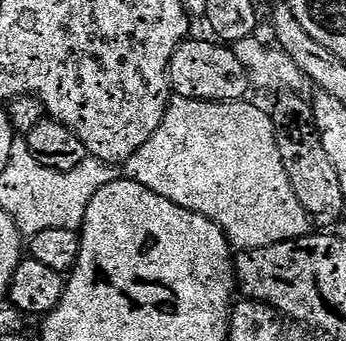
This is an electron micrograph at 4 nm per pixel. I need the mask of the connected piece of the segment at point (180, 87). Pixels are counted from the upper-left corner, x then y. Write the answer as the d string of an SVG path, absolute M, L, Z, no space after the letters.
M184 40L171 57L170 89L180 98L196 98L199 102L237 102L246 99L249 91L247 70L241 60L237 60L234 49L214 41L191 41Z

